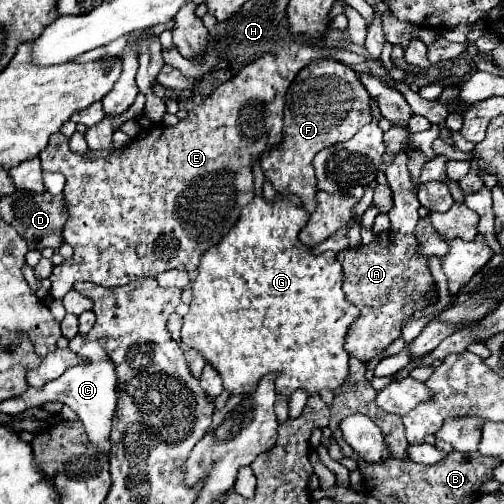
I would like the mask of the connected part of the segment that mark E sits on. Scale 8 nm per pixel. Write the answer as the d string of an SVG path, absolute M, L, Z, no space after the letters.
M292 42L284 50L274 50L272 54L242 66L232 80L220 84L198 108L190 112L188 118L180 120L176 126L166 128L152 124L146 130L146 136L132 140L120 156L114 154L102 160L86 160L84 154L76 154L68 148L66 136L60 132L52 134L48 146L38 154L38 158L44 172L62 172L66 176L64 198L70 218L62 234L64 242L74 248L72 262L64 262L52 270L52 298L64 298L78 280L112 288L128 284L134 278L154 278L174 268L194 272L202 254L228 234L228 230L238 222L240 210L252 202L252 164L262 152L282 142L282 110L288 86L308 62L326 56L348 66L362 64L366 60L366 56L358 56L348 50L320 50L316 46Z

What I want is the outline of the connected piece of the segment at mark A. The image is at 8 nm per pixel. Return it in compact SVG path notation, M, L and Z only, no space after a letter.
M388 230L378 234L370 244L338 252L336 258L342 264L342 290L360 308L360 318L350 326L344 348L360 362L372 360L400 338L404 320L414 312L438 302L436 282L420 254L420 242L414 234L408 236Z

